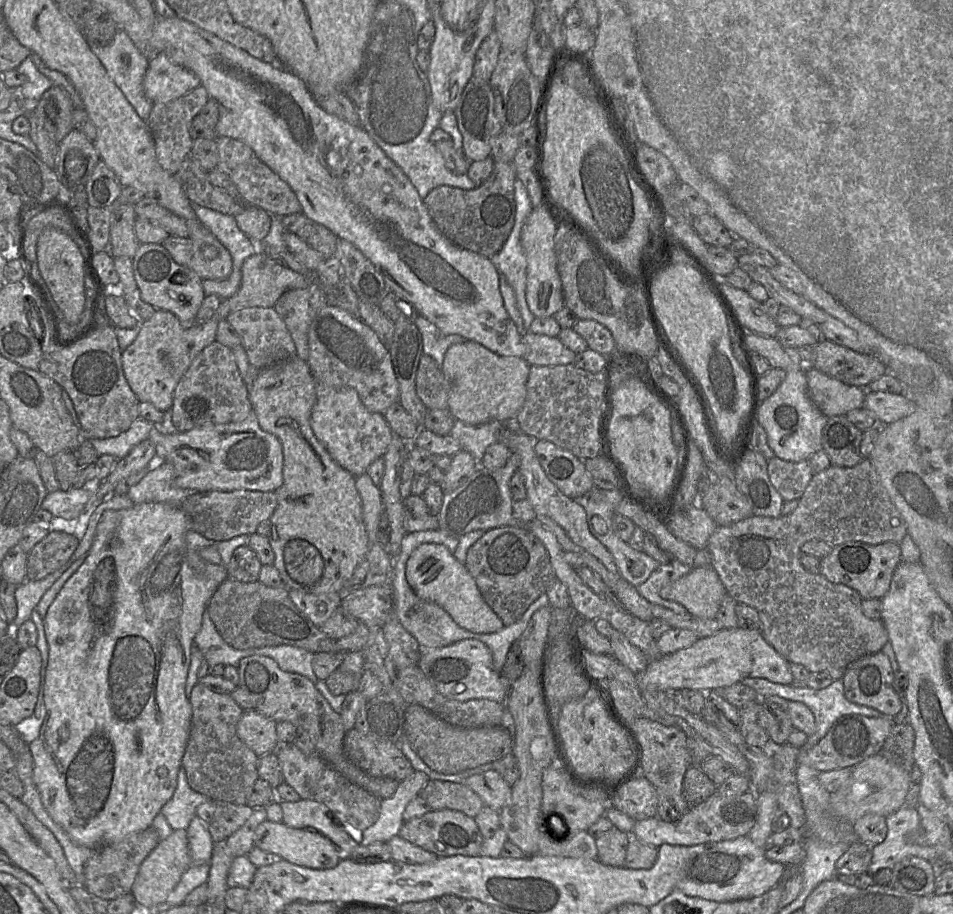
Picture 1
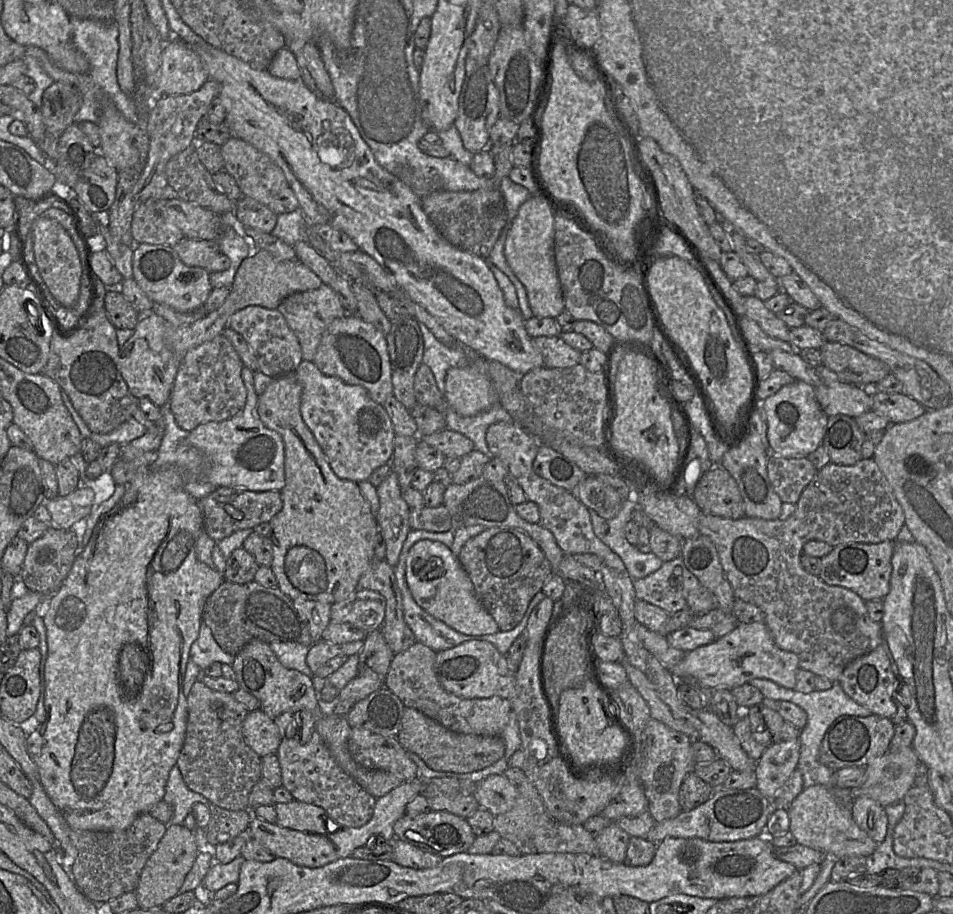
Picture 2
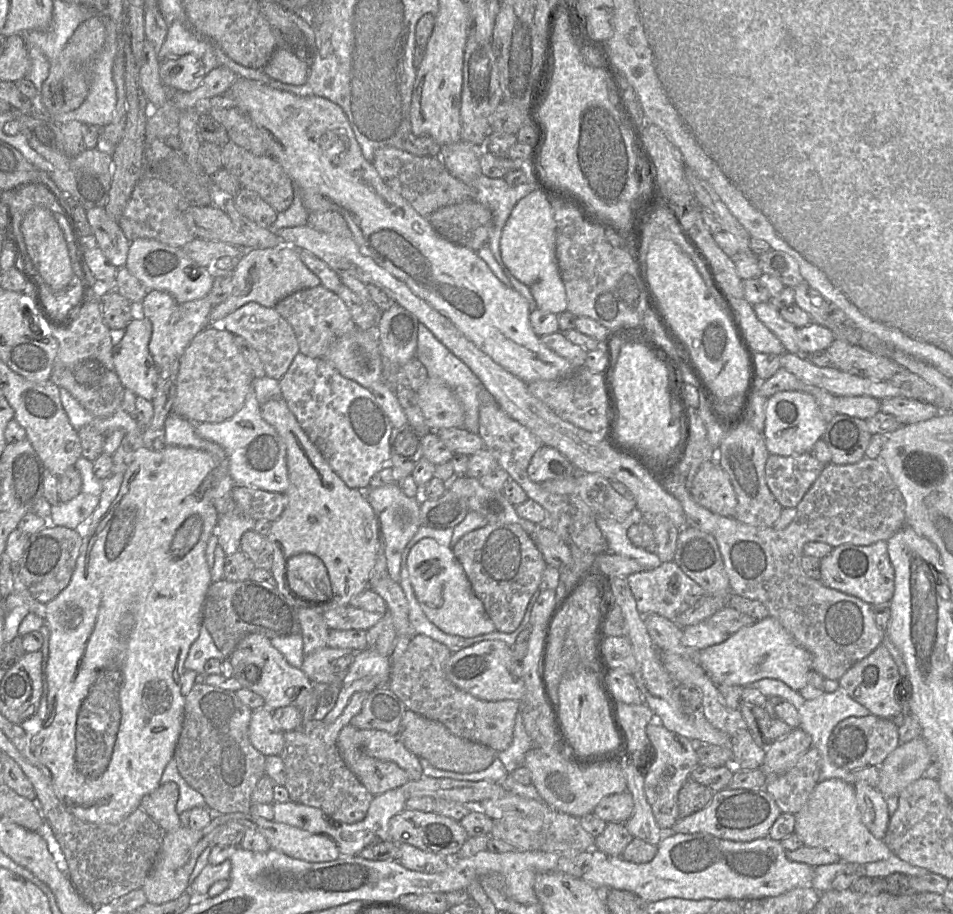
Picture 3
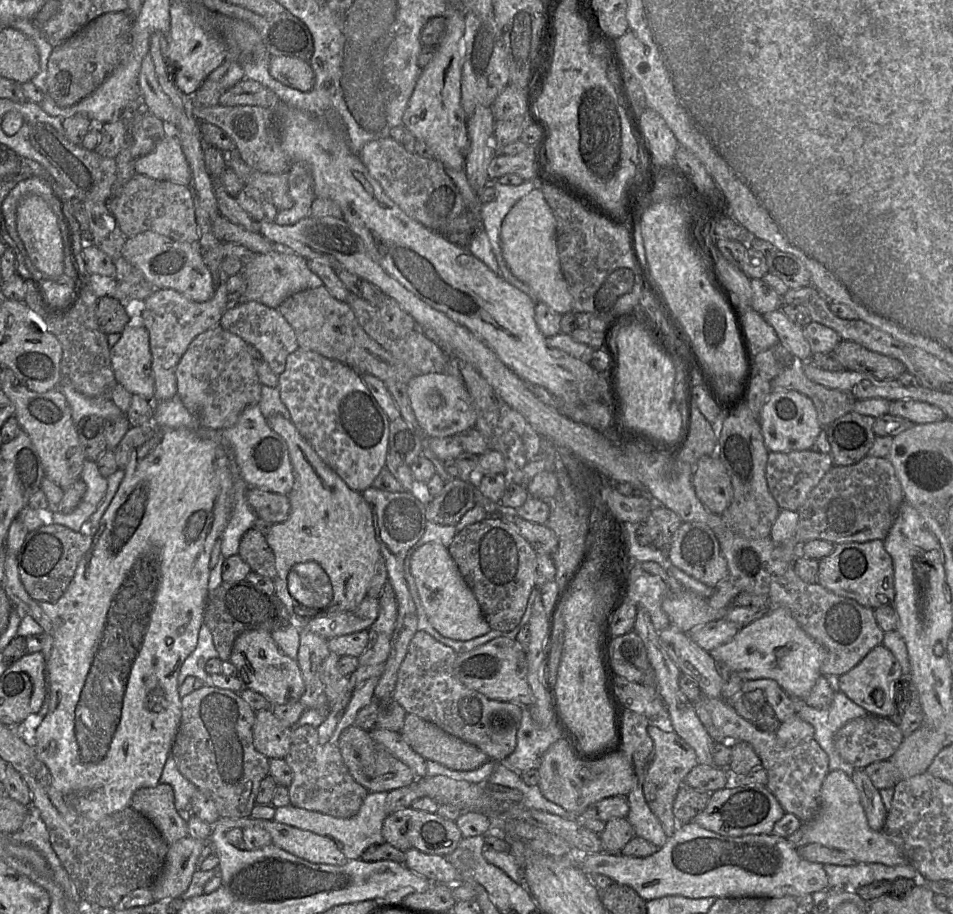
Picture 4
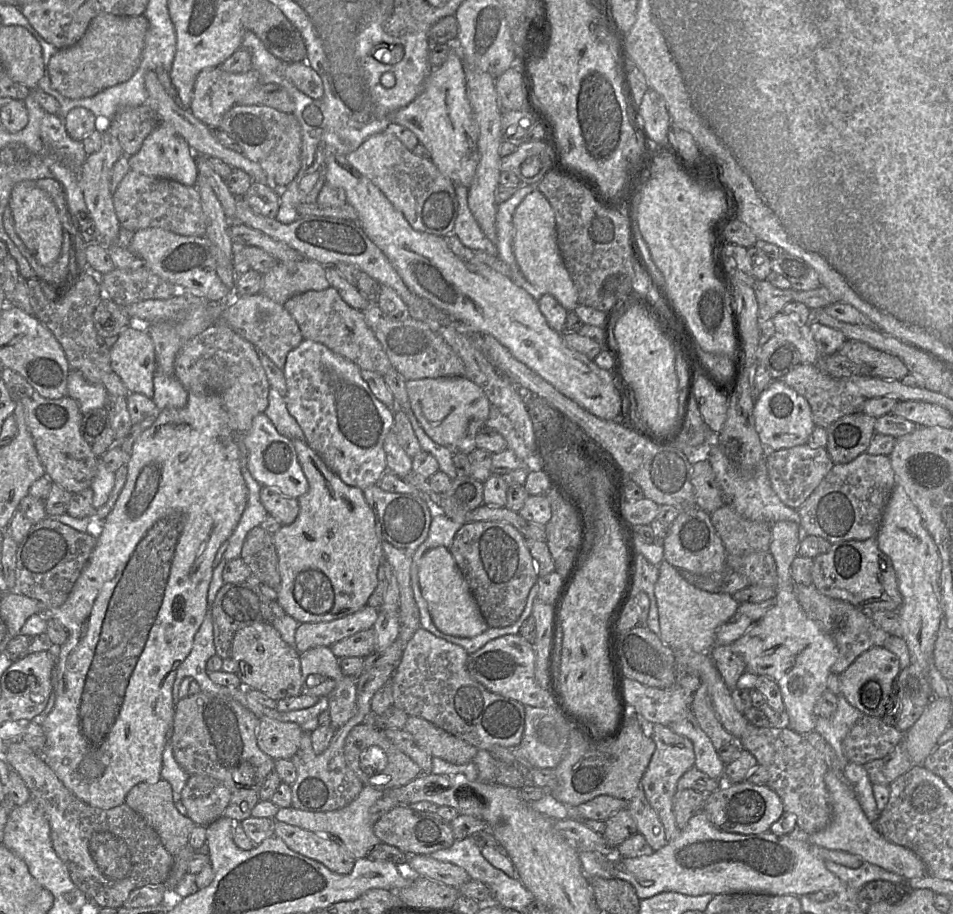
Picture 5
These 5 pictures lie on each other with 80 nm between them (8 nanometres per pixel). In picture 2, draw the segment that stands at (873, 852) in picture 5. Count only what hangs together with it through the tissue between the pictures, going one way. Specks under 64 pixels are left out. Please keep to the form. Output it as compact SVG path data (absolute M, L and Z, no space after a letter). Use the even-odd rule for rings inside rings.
M823 785L810 786L804 789L788 808L790 829L797 843L833 855L838 859L849 856L870 856L877 843L861 830L852 816L852 803L838 802L831 791Z

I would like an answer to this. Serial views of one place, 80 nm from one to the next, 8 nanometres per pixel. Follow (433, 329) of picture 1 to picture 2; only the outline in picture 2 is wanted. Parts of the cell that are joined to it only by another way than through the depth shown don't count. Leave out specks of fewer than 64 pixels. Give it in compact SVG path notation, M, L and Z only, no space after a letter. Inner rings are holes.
M419 321L424 342L422 362L430 367L438 389L444 394L445 377L450 368L469 365L475 355L462 346L447 347L440 342L429 328Z

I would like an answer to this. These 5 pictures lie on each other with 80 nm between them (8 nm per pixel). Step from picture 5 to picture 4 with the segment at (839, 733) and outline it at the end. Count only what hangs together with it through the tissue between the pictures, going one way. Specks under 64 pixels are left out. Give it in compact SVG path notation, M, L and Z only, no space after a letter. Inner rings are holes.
M842 691L834 693L833 702L827 709L813 708L803 699L792 700L796 715L814 727L814 739L829 757L829 772L841 770L851 777L855 768L840 757L834 745L834 736L850 720L867 716L869 713Z

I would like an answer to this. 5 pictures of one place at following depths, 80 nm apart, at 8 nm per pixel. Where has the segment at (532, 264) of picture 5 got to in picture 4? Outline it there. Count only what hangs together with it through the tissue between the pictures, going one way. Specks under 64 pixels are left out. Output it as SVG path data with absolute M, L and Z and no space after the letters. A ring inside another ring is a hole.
M540 188L531 190L510 209L501 227L502 251L511 272L534 291L538 300L563 315L573 310L573 298L561 270L556 221Z

